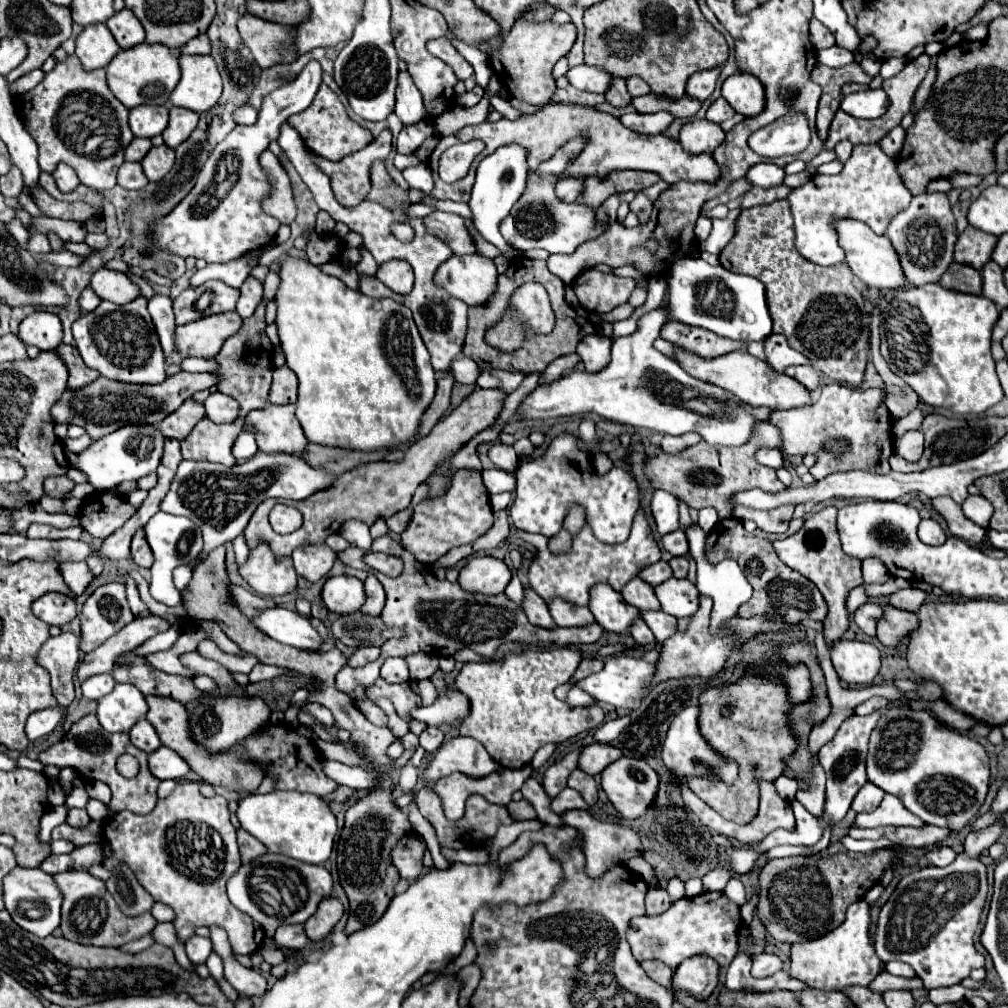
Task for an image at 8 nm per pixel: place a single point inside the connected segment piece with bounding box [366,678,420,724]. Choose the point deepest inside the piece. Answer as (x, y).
(405, 697)

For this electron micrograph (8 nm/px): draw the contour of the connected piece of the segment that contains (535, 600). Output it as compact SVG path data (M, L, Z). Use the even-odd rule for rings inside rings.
M526 588L526 600L524 600L524 612L528 616L528 620L534 624L534 626L540 626L540 628L548 628L548 630L554 630L556 628L556 622L554 618L550 616L550 610L548 610L548 604L536 596L530 588Z

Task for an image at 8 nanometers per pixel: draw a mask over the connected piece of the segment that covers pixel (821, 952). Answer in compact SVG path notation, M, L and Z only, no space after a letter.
M864 900L850 904L846 920L836 930L816 940L792 944L790 976L818 990L844 990L848 986L868 986L874 980L874 976L884 970L884 964L876 956L874 946L870 942L868 924L870 924L870 906Z

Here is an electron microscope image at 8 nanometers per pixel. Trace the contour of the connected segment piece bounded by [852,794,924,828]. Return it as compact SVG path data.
M886 794L884 800L880 802L880 806L874 812L868 814L858 814L856 820L852 822L852 826L856 828L878 828L878 826L922 826L924 822L912 814L906 806L902 806L902 802L892 796Z

